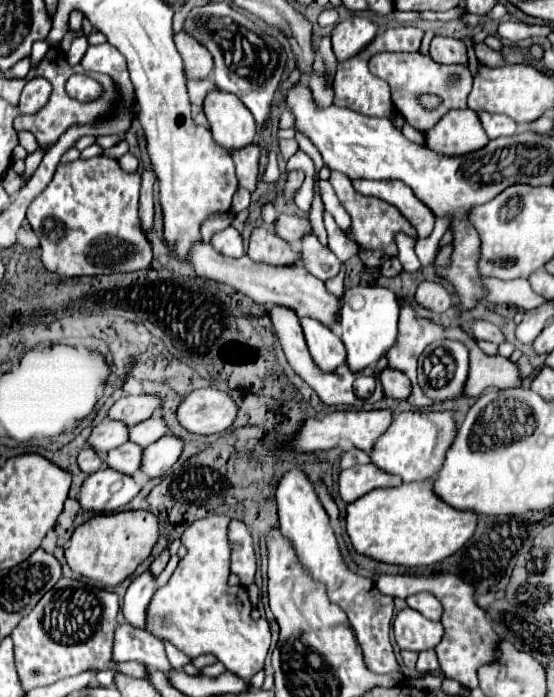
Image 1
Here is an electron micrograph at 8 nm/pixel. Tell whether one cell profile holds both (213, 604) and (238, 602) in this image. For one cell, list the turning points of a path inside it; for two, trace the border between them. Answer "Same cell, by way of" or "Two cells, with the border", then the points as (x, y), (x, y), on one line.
Same cell, by way of (226, 611)

